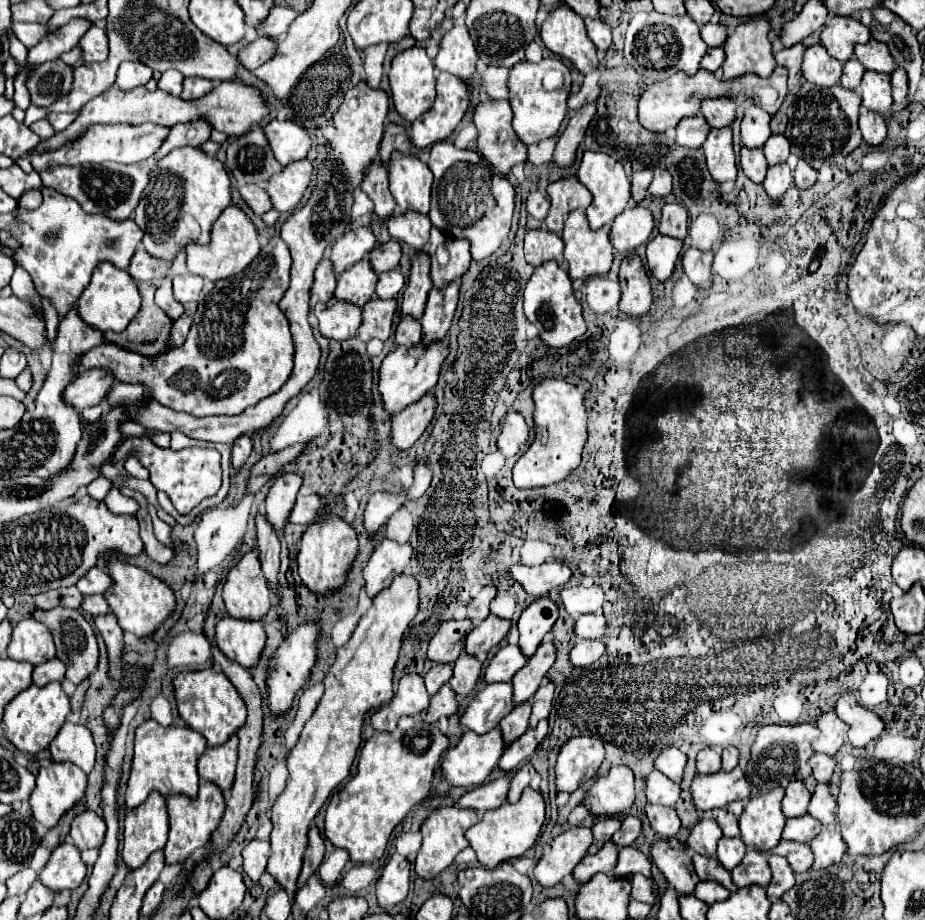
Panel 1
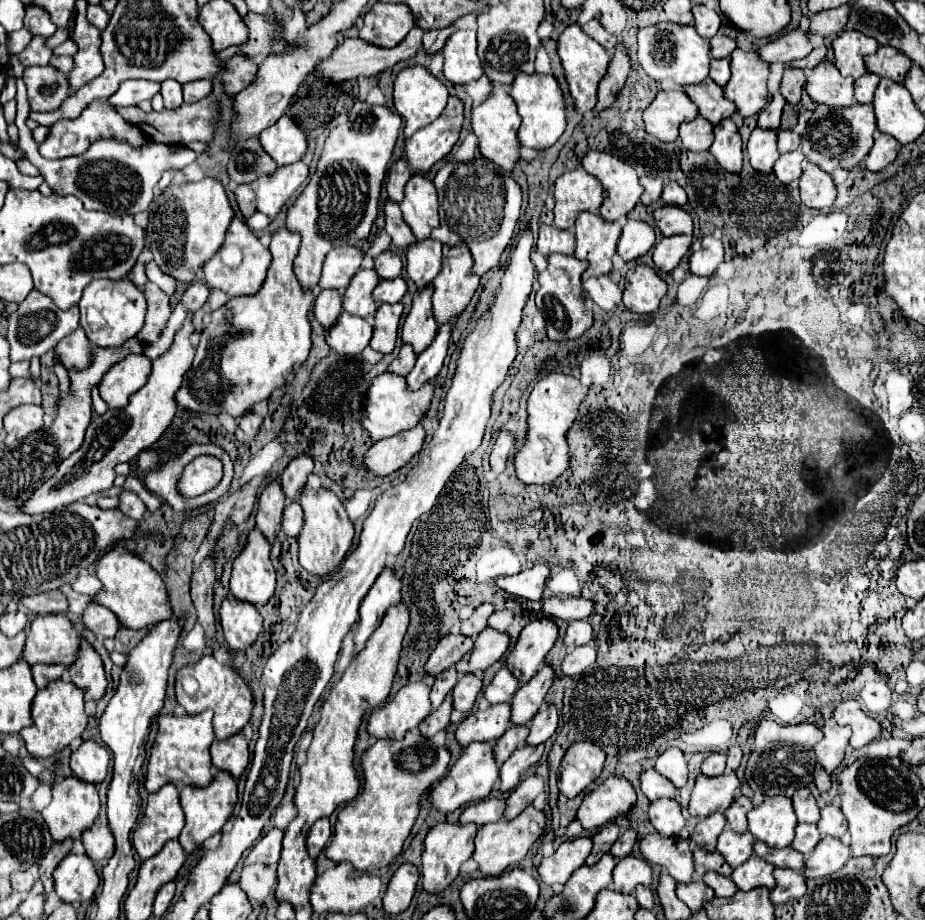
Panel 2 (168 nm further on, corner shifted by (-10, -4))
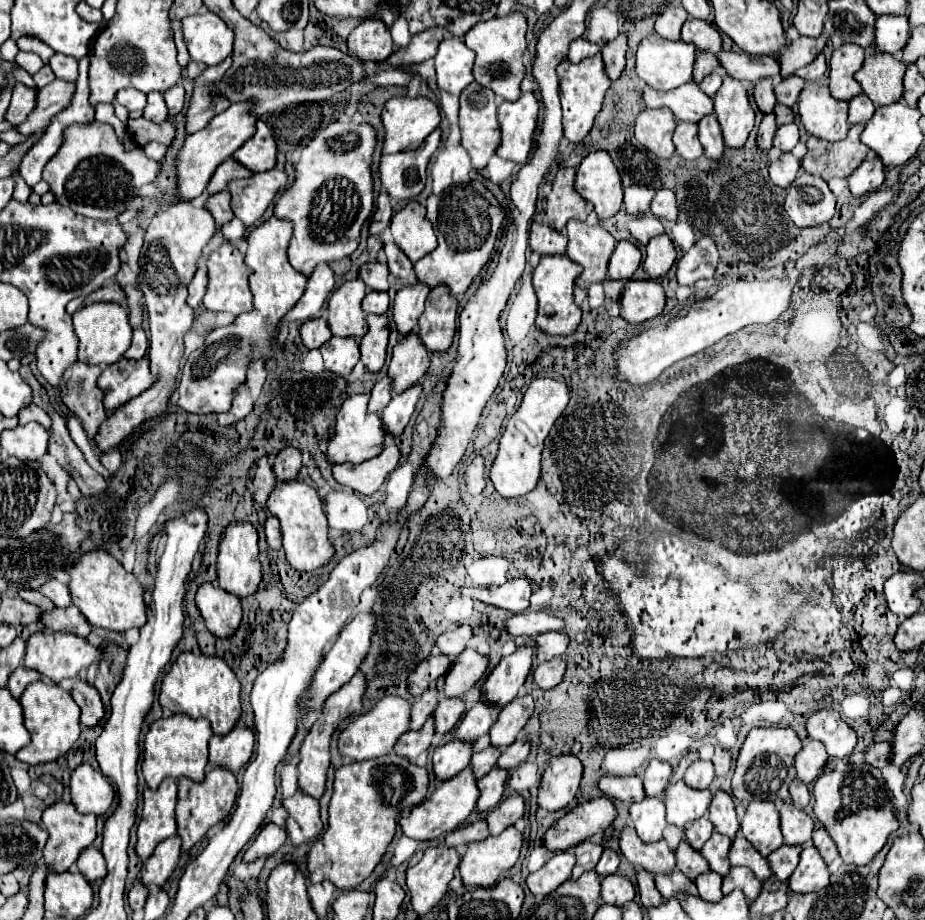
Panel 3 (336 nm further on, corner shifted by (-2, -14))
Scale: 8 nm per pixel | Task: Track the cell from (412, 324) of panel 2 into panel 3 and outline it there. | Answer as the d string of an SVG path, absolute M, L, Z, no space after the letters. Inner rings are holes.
M416 333L404 335L404 339L394 345L392 361L388 365L388 375L392 377L392 391L400 393L410 385L418 383L428 365L430 353L424 351L424 343L416 339Z

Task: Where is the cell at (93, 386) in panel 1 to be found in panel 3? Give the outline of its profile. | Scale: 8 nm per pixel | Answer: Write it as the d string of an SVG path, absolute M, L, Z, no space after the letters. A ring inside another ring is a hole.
M120 359L108 365L98 379L106 411L122 407L126 401L146 391L154 381L156 377L152 377L148 369L148 359Z

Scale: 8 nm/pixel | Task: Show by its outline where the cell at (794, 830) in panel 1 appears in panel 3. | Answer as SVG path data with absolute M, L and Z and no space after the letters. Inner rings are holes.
M782 845L780 849L776 849L768 855L768 861L770 861L770 867L772 867L776 879L786 881L792 875L792 871L796 869L796 863L800 861L800 851L802 851L802 845L800 847Z

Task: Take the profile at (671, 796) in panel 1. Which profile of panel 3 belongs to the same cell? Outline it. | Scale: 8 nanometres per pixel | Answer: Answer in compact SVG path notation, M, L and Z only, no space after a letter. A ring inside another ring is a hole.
M602 775L598 779L598 787L610 799L620 799L620 801L626 801L626 803L636 803L640 799L646 799L644 785L642 785L640 777L610 777L610 775Z

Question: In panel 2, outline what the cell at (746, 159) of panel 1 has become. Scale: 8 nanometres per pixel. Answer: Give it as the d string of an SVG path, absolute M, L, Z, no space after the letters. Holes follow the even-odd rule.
M754 129L748 141L748 155L750 163L760 173L772 173L772 167L776 159L780 157L778 145L776 145L778 131L776 129Z

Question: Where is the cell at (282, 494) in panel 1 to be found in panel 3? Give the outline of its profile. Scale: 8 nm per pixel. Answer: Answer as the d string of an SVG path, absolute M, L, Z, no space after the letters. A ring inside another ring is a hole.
M286 447L282 449L276 459L274 459L274 473L276 473L276 479L278 481L294 481L300 473L300 467L302 467L302 455L298 449L294 447Z

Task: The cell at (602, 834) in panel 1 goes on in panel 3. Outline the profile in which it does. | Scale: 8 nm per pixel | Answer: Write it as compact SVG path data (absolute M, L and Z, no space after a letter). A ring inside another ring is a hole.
M584 841L580 845L576 845L574 853L576 853L576 867L574 867L574 873L572 873L572 879L576 881L582 873L586 871L592 871L596 867L596 863L600 861L600 855L602 855L602 845L596 843L596 841Z

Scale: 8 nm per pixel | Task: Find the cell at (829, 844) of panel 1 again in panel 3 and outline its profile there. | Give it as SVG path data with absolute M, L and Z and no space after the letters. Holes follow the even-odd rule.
M814 845L804 847L800 855L800 863L792 877L788 879L788 887L796 893L810 893L810 891L820 891L828 885L830 871L824 859L820 859L820 853L816 851Z

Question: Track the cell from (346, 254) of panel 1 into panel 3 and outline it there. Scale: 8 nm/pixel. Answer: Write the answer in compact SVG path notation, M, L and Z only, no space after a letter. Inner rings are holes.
M320 263L314 269L312 277L308 279L304 295L292 307L292 311L284 317L284 321L304 321L304 319L310 319L310 317L318 315L320 309L322 309L322 305L324 305L324 301L332 293L334 285L336 285L334 271L330 269L328 263Z

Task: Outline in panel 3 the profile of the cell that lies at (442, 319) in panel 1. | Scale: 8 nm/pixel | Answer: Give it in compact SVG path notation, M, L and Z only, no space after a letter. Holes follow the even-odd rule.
M416 383L408 387L408 391L402 391L402 395L392 395L392 401L380 413L384 419L386 431L390 433L392 439L396 439L408 425L420 393L422 393L422 383Z

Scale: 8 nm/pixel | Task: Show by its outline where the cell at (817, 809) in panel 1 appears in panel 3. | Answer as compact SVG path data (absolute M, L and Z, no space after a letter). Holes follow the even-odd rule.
M826 827L816 829L816 831L814 831L812 841L814 841L816 849L820 851L820 855L824 857L824 861L826 861L826 863L832 863L832 861L834 861L834 857L838 855L838 849L836 849L836 843L832 841L832 837L828 835Z

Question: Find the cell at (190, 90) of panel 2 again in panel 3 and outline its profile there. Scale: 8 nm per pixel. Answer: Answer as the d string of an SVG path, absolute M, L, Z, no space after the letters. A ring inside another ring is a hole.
M180 85L172 87L170 91L166 91L164 99L166 99L170 116L174 117L174 115L178 115L184 109L184 89Z

